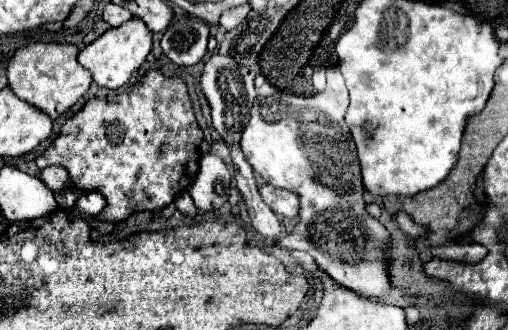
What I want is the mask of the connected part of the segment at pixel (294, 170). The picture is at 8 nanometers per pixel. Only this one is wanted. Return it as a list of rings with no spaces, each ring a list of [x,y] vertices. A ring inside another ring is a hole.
[[[267,82],[257,90],[251,120],[239,144],[245,160],[267,184],[295,192],[301,198],[297,226],[281,238],[281,246],[309,252],[341,286],[379,298],[391,288],[391,234],[365,208],[359,158],[343,120],[347,102],[345,88],[325,88],[305,98],[281,92]]]

